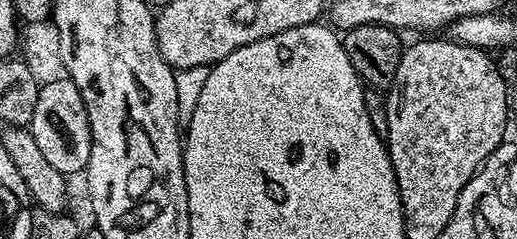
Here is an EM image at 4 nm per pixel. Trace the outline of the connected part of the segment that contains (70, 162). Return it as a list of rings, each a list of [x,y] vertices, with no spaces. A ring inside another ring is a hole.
[[[68,76],[42,85],[38,89],[35,112],[27,129],[35,136],[35,144],[39,144],[43,157],[61,174],[80,175],[84,171],[91,156],[91,128],[83,96]]]

